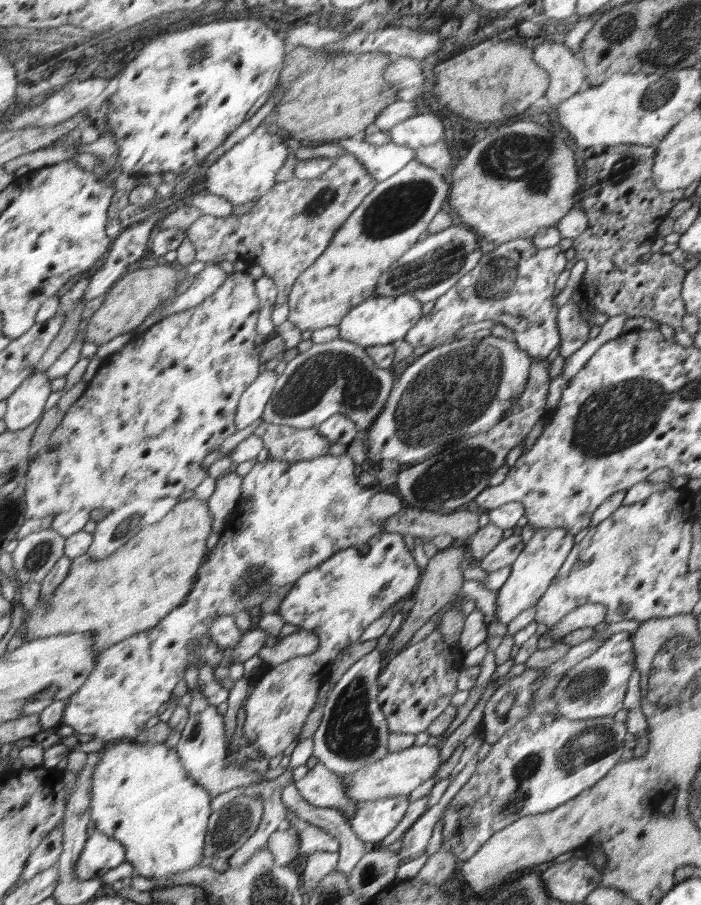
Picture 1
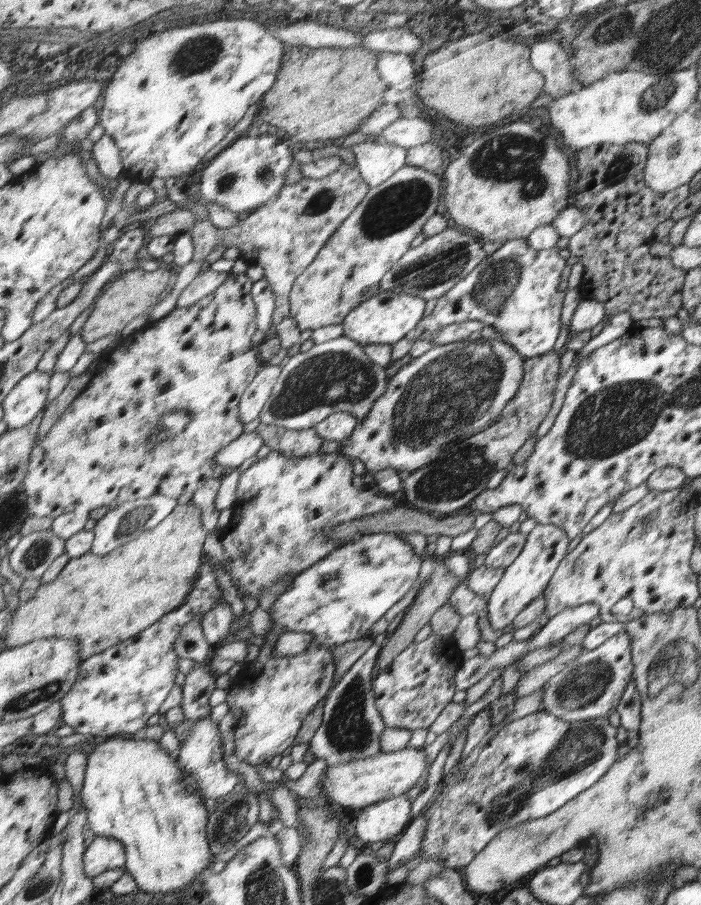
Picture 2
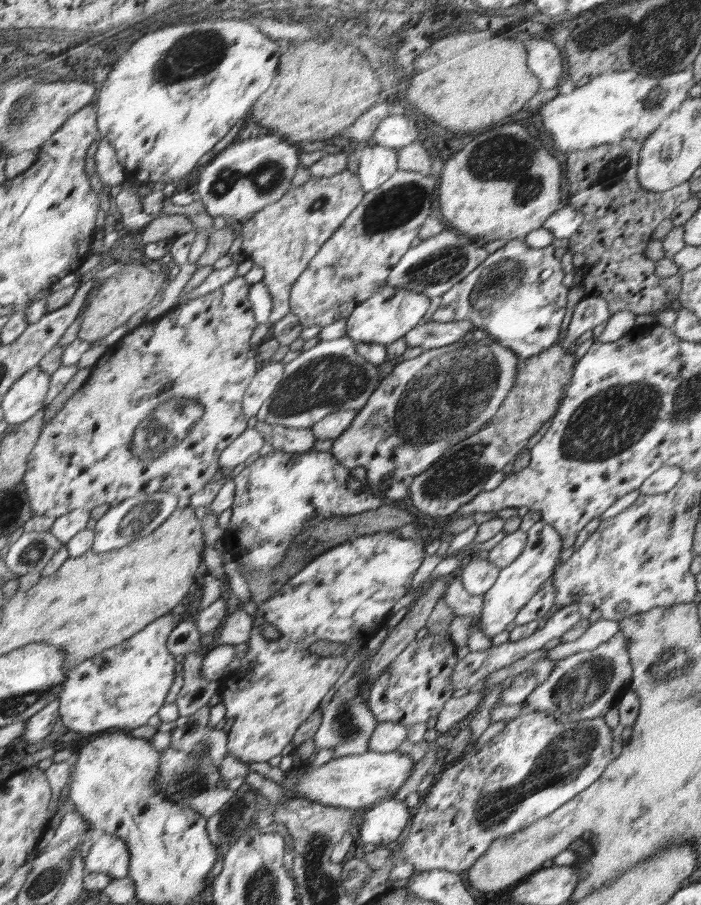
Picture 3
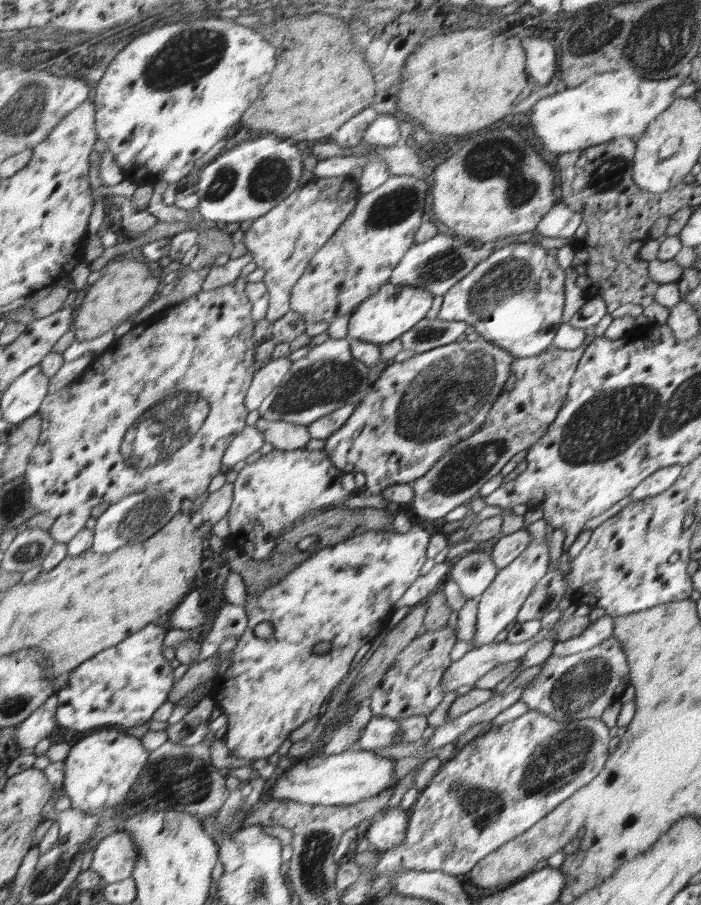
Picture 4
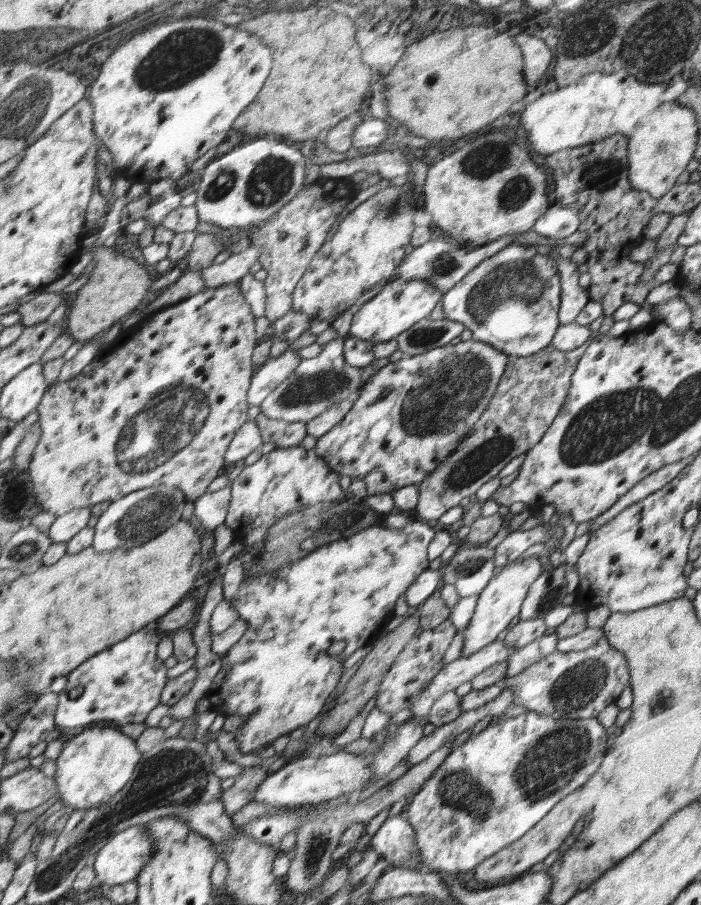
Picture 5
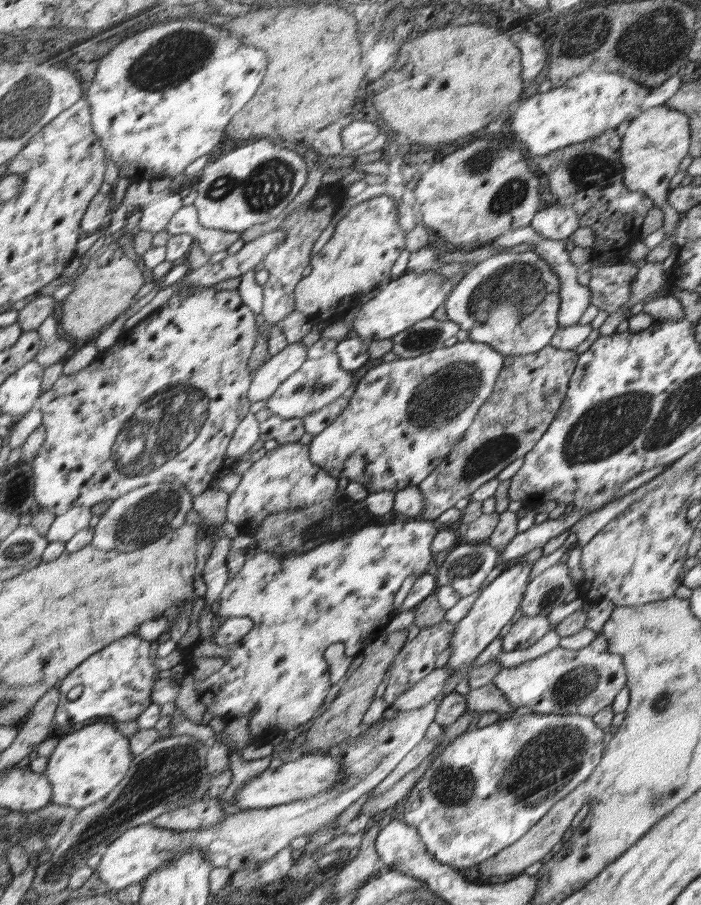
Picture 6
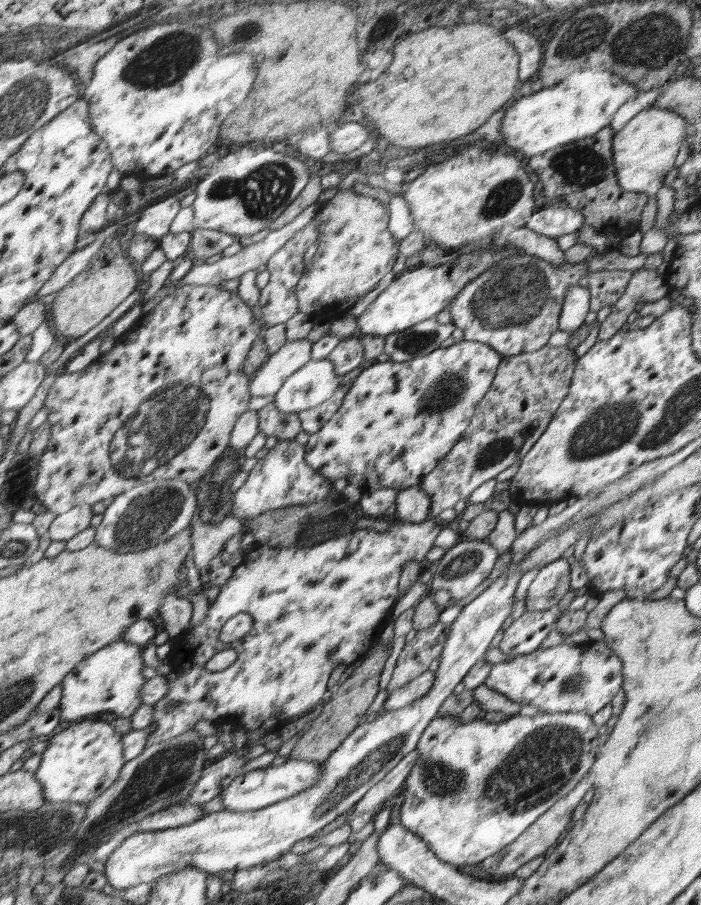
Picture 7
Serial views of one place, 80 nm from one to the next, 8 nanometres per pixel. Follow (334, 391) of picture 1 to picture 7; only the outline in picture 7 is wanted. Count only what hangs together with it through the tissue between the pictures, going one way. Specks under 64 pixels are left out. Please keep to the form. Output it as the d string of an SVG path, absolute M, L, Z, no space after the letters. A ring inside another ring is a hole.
M324 358L322 360L312 360L305 364L300 370L290 375L284 384L277 390L274 395L274 401L277 409L286 414L298 414L302 410L318 406L325 400L328 400L336 388L340 386L340 373L336 373L333 361Z

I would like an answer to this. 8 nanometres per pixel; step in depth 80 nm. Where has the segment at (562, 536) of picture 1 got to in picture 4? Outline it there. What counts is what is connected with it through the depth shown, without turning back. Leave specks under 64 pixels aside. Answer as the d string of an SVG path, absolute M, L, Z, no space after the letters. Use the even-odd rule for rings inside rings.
M540 519L526 526L531 534L531 543L507 567L501 568L490 586L481 594L477 606L477 625L475 626L474 648L484 647L502 632L512 620L517 618L525 600L532 594L537 582L548 570L548 543L546 543L546 520Z

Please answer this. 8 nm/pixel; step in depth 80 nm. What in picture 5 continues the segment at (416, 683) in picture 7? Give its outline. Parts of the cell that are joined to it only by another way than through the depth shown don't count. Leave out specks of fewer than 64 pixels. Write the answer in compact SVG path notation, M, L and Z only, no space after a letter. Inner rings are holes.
M496 640L489 647L482 648L470 656L461 656L455 662L446 665L440 671L433 683L425 689L425 694L412 707L413 715L427 716L434 702L446 694L454 691L461 684L471 682L482 670L498 662L506 661L506 658L518 649L510 649L504 645L504 641Z

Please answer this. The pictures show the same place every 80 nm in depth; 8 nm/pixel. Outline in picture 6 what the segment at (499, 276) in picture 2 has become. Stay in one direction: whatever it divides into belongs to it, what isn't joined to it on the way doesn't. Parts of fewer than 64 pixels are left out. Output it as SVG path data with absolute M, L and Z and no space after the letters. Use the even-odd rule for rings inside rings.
M502 252L472 266L469 274L454 289L454 296L450 296L450 300L446 299L443 305L449 320L471 333L474 342L489 344L505 356L529 355L548 347L559 328L557 316L561 302L560 286L559 276L536 252Z

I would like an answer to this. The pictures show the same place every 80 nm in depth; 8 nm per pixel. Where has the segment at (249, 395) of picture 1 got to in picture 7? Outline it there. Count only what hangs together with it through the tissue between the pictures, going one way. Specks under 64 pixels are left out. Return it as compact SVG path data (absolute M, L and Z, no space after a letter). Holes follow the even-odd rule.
M307 338L286 341L252 374L249 393L252 397L275 395L284 381L311 359L313 343Z

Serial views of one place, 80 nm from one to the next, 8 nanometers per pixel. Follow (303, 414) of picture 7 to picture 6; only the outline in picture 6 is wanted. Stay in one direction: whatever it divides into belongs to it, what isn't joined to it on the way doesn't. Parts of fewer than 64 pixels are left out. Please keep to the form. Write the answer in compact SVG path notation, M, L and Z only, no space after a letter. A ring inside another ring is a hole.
M360 368L352 371L352 384L334 402L330 402L320 411L314 411L303 418L304 432L316 436L326 428L348 406L351 396L354 394L358 382L365 374L358 372Z

